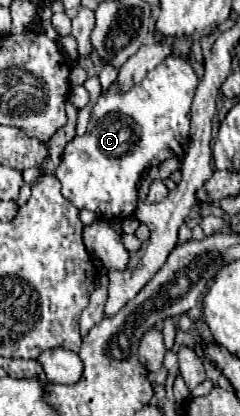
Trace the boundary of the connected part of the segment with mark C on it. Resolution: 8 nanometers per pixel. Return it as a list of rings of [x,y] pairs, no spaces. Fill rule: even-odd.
[[[176,56],[146,74],[130,92],[120,94],[116,84],[100,94],[92,108],[84,136],[66,144],[54,176],[62,184],[62,196],[76,208],[94,212],[100,220],[124,220],[134,214],[138,204],[138,182],[142,174],[166,158],[182,158],[188,148],[190,104],[198,78],[192,66]]]

